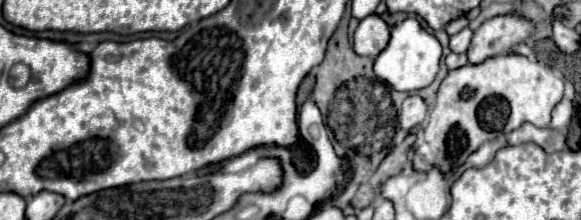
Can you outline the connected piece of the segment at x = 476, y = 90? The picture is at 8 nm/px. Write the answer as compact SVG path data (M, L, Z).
M496 55L482 65L464 65L446 75L438 89L438 101L428 115L422 143L414 149L416 171L438 167L444 175L454 173L486 141L508 135L522 123L550 125L550 113L564 97L564 81L538 61L522 55Z

